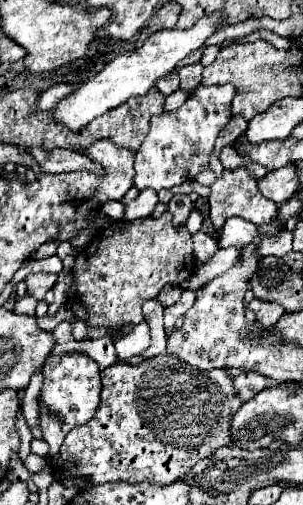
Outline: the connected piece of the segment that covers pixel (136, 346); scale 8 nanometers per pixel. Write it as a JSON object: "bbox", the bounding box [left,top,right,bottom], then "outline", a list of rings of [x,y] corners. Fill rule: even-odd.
{"bbox":[115,322,150,362],"outline":[[[141,322],[137,324],[129,334],[125,334],[121,340],[115,342],[115,350],[117,350],[117,358],[121,362],[129,362],[135,356],[141,356],[150,345],[150,328]]]}

